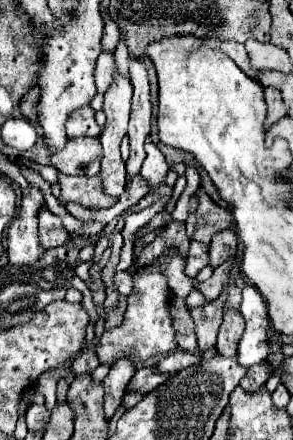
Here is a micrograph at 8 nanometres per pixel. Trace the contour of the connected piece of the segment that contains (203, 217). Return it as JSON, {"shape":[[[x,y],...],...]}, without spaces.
{"shape":[[[201,188],[197,190],[199,206],[197,206],[197,230],[193,234],[193,240],[199,240],[203,244],[211,242],[211,236],[219,230],[231,228],[235,224],[231,208],[217,206]]]}

